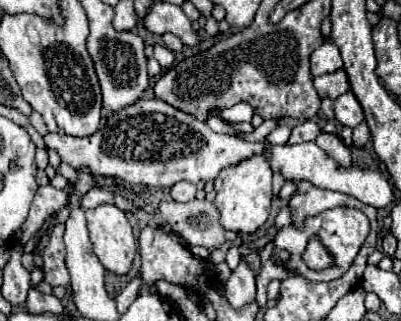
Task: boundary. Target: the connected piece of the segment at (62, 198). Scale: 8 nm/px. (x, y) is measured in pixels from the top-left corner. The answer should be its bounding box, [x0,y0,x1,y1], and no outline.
[17,184,67,244]

